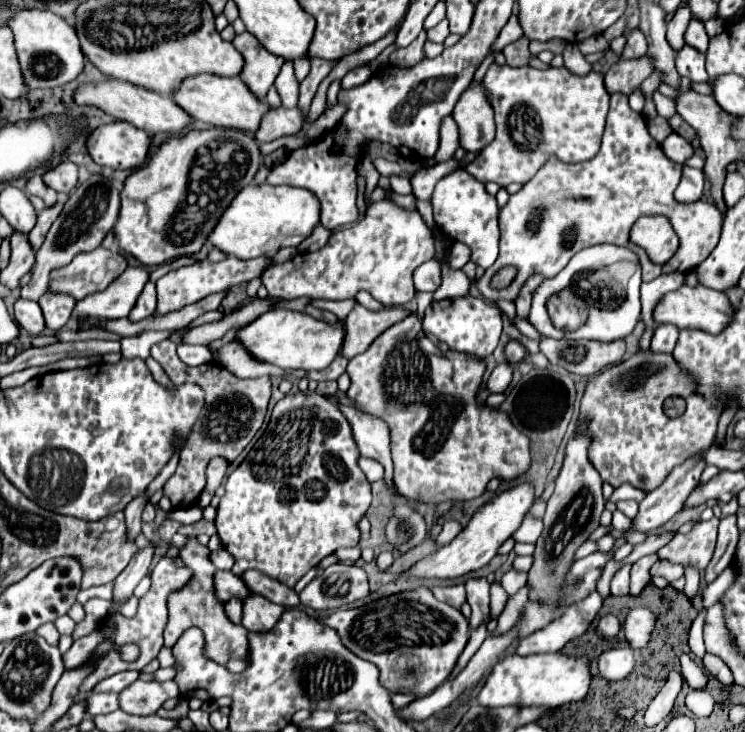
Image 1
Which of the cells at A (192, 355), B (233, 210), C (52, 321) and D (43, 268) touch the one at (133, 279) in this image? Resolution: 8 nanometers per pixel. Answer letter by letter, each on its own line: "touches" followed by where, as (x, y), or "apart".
A: apart
B: apart
C: touches (72, 309)
D: apart

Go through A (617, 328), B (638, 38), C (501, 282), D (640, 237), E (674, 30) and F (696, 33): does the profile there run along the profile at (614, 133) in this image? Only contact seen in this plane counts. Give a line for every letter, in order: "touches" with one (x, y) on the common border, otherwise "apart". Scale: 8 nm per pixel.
A: touches (597, 244)
B: apart
C: touches (509, 284)
D: touches (643, 248)
E: apart
F: apart

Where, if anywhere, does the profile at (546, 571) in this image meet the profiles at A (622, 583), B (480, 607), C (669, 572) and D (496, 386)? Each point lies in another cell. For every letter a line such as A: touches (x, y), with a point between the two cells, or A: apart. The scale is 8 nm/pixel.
A: apart
B: apart
C: apart
D: apart

